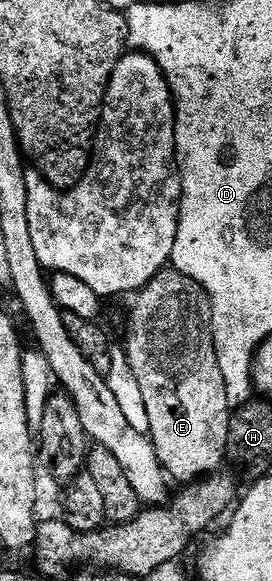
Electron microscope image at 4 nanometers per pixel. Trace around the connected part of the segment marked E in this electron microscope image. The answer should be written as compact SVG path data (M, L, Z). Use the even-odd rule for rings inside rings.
M162 270L132 300L133 309L129 312L123 347L129 360L129 374L135 391L143 398L147 435L166 473L174 481L181 480L182 485L192 484L194 480L218 471L227 460L225 447L231 409L213 341L213 307L205 292L205 285L176 270Z

